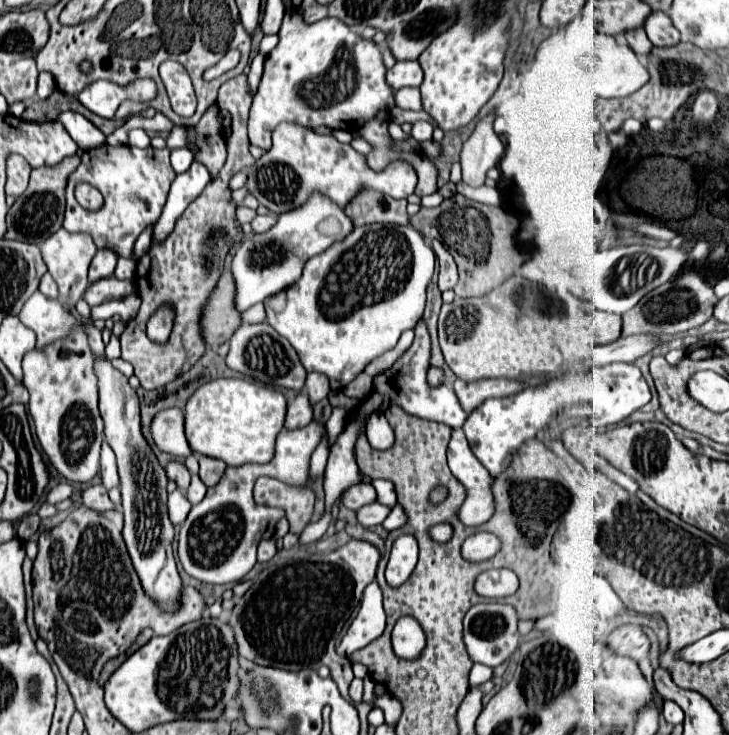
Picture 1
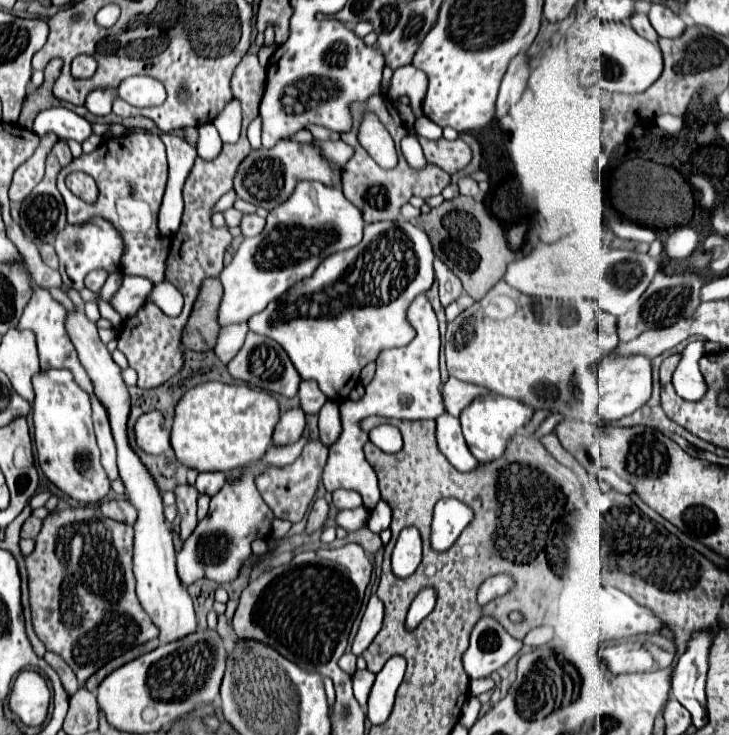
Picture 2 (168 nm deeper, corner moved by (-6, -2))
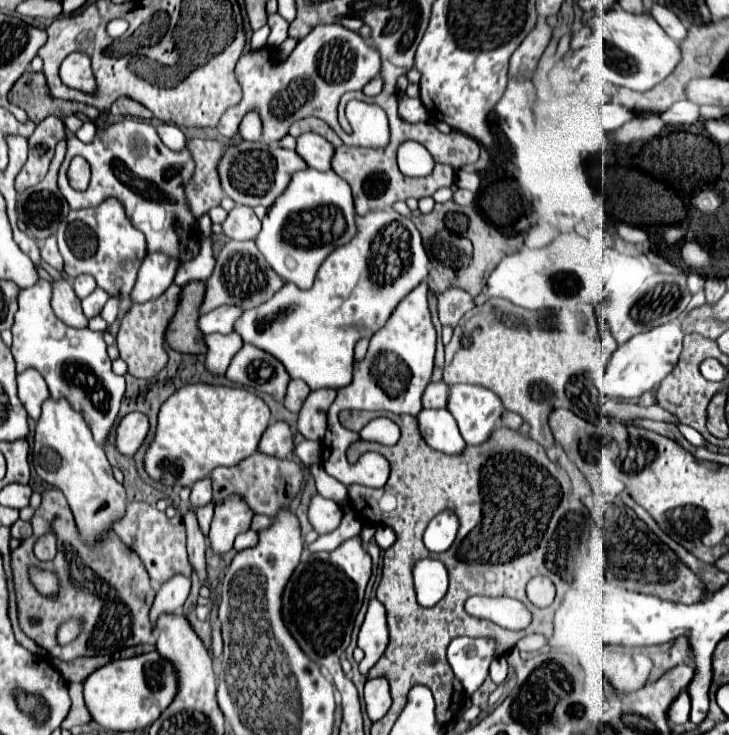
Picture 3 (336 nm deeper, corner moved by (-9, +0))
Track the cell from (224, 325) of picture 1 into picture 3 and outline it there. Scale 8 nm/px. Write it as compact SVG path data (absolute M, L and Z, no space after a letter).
M191 281L183 287L179 309L165 333L169 347L179 353L205 353L205 337L197 327L197 321L201 317L199 307L203 303L203 293L205 281Z

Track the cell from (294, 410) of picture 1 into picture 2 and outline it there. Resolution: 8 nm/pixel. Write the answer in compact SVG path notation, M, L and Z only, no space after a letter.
M290 409L286 411L276 429L274 429L274 435L272 435L272 445L290 445L290 443L296 443L302 435L306 427L306 419L304 419L304 413L300 413L300 409Z

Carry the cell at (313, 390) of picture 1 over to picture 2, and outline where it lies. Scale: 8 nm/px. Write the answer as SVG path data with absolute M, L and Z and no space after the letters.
M302 381L300 389L298 389L298 397L300 397L300 409L306 415L316 415L322 409L322 405L326 403L324 393L320 393L320 389L314 381Z

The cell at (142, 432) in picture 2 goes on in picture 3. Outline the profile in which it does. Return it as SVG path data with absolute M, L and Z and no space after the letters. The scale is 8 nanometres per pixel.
M129 413L121 419L117 427L117 449L123 455L133 457L145 443L149 433L149 417L143 413Z

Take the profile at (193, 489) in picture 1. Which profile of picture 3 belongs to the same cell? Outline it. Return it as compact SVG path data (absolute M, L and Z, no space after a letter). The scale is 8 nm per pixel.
M207 503L203 507L197 509L197 519L199 519L199 525L201 525L201 531L207 535L209 531L209 525L211 525L211 519L213 519L213 503Z

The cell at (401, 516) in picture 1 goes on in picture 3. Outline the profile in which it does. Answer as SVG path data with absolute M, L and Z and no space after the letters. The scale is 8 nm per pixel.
M377 525L377 533L375 533L375 541L381 549L389 549L395 543L395 533L391 527L385 525Z

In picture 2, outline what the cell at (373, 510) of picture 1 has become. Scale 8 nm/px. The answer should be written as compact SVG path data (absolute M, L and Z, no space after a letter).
M352 509L352 511L338 511L336 513L336 527L342 527L346 531L356 531L362 529L368 519L368 509Z

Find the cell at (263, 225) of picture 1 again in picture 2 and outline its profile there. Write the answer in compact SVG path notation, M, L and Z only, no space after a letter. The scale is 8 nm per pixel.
M256 213L252 215L244 215L242 221L240 221L240 231L244 237L256 237L262 229L264 229L264 221L262 217L258 217Z

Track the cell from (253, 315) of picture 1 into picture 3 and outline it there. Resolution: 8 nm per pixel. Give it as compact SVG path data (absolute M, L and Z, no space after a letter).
M233 331L229 335L221 333L205 335L205 341L207 341L207 369L211 373L223 375L235 353L243 347L243 339L239 339L239 335Z

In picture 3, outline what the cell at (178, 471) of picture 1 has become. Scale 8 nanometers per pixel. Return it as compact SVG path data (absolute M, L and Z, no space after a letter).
M187 509L183 515L183 523L187 527L187 551L189 551L189 563L199 573L201 579L205 579L205 535L199 529L199 521L193 509Z

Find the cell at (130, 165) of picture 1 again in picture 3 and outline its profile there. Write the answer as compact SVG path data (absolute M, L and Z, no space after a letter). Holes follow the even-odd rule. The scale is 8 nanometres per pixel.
M124 117L123 121L109 125L103 133L97 131L97 137L93 143L81 143L77 137L67 141L67 157L59 169L59 191L63 193L63 197L67 199L71 209L89 209L89 207L95 207L97 203L103 203L103 199L111 199L111 197L119 199L129 221L133 223L133 227L145 235L147 253L163 251L167 257L179 259L179 239L177 239L177 233L173 231L175 223L179 221L185 229L191 229L195 225L195 219L183 219L183 217L187 217L183 187L191 179L191 175L193 175L193 161L191 161L189 151L173 153L171 149L167 149L161 143L155 127L149 121L139 121L135 117ZM75 155L85 157L91 165L91 183L89 183L87 191L75 191L67 183L67 167Z

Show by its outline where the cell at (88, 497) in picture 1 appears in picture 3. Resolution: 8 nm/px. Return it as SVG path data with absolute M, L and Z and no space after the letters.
M133 501L127 505L127 511L121 519L113 523L113 531L121 537L121 541L131 547L143 561L143 565L149 571L149 577L155 585L165 583L175 573L191 575L193 567L187 561L187 549L185 549L185 527L179 517L169 519L165 513L157 511L149 503Z

